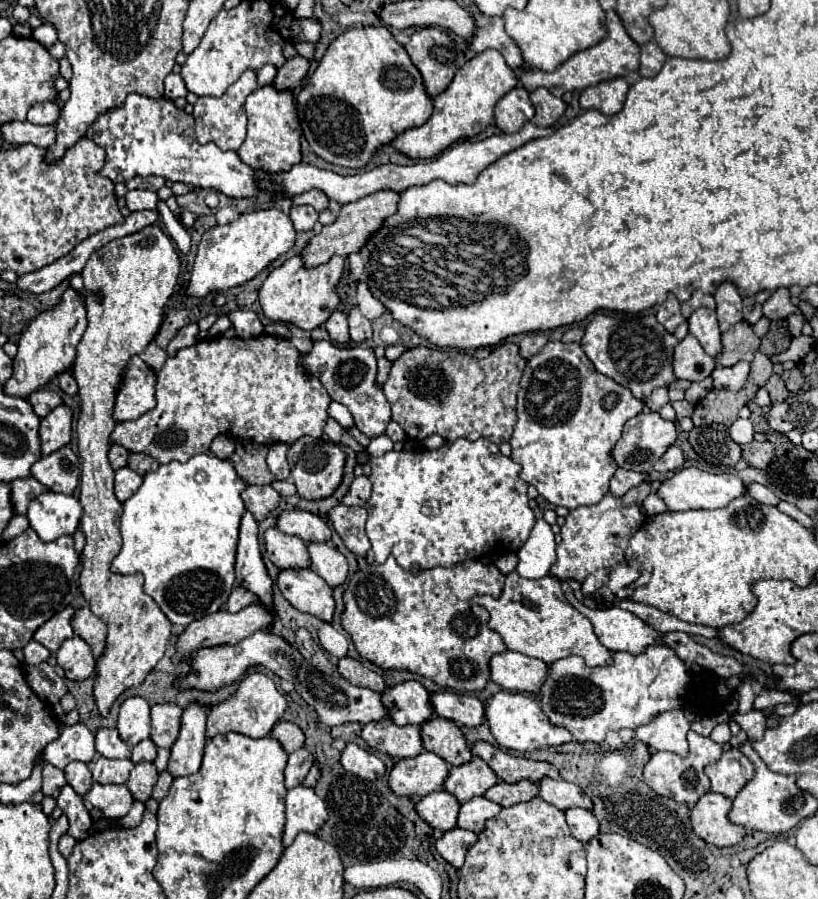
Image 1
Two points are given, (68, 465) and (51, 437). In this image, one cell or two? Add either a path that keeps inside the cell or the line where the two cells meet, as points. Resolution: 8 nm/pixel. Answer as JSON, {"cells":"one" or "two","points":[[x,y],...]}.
{"cells":"two","points":[[43,456],[50,455],[50,453],[54,453],[54,451],[58,451],[58,449],[68,446]]}

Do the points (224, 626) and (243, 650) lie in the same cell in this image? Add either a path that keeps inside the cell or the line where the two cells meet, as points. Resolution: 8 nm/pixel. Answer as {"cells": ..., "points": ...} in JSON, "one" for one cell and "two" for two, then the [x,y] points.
{"cells":"two","points":[[187,662],[196,651],[204,647],[225,644],[236,645],[238,641],[253,635],[256,631],[267,629]]}

